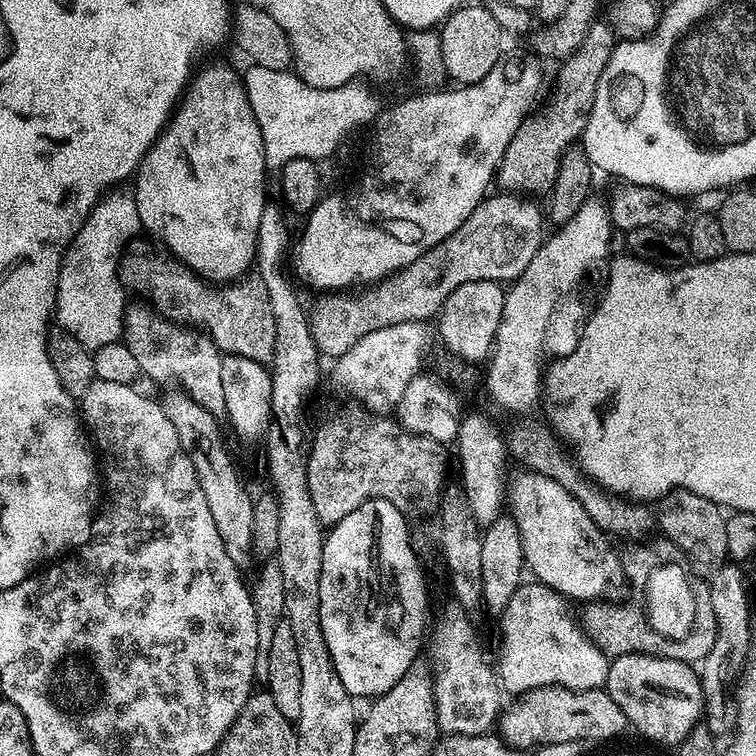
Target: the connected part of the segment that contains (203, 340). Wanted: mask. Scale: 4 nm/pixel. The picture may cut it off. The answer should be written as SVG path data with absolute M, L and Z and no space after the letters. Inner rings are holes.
M144 302L129 303L124 310L122 344L129 348L138 362L141 373L160 384L177 384L177 389L183 390L198 406L204 408L205 413L215 418L224 416L226 410L226 390L222 390L222 362L224 356L213 340L203 331L192 326L177 324L175 320L168 320L161 316L156 308Z

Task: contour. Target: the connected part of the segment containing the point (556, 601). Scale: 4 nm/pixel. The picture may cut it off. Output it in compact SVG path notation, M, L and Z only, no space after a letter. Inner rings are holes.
M524 582L514 591L513 597L499 613L500 620L500 668L498 664L498 680L505 693L519 694L535 688L558 686L573 688L574 691L604 688L608 682L609 657L597 651L584 635L583 631L568 617L565 597L539 582Z

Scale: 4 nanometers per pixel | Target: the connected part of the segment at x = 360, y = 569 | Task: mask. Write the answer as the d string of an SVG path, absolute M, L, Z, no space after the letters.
M370 499L362 506L358 506L350 514L346 514L346 518L342 518L338 523L331 525L330 531L324 538L322 574L320 575L320 621L322 622L322 634L326 634L326 646L330 646L330 658L334 662L334 670L338 670L338 678L342 678L342 686L346 686L346 690L354 698L360 698L360 696L375 698L383 696L384 693L390 691L398 682L398 678L402 678L412 669L413 664L417 663L419 656L416 655L419 652L421 655L422 645L426 640L426 629L430 624L430 616L428 620L430 588L428 584L420 588L420 583L426 580L426 572L424 568L416 572L416 567L422 564L421 557L418 556L412 560L418 554L417 549L415 548L408 552L409 546L413 544L404 544L404 532L409 528L380 528L380 536L376 536L376 528L372 528L372 520L376 520L376 516L396 516L396 507L397 505L390 500Z

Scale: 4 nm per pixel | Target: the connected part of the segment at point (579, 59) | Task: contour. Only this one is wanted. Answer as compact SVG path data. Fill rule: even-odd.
M603 27L589 28L574 54L559 65L560 73L552 88L552 97L545 102L544 109L533 111L521 122L514 138L510 138L510 146L506 146L506 154L494 177L495 183L500 183L505 193L531 194L533 197L543 192L544 195L551 193L558 177L559 164L567 153L564 151L584 135L588 115L594 106L594 90L598 90L598 78L602 78L602 70L606 70L606 62L610 62L612 49L618 43L611 27Z

